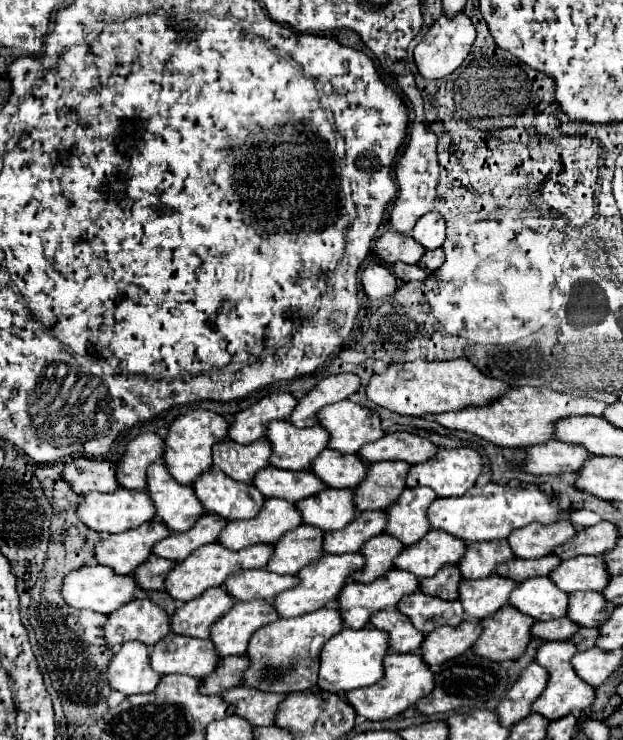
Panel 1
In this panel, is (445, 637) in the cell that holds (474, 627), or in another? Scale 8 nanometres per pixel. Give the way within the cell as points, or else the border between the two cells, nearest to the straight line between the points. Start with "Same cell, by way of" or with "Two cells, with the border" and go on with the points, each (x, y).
Same cell, by way of (459, 635)

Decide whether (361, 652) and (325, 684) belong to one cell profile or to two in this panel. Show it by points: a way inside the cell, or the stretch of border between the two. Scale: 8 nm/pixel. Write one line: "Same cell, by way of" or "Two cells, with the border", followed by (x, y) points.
Same cell, by way of (340, 684)

